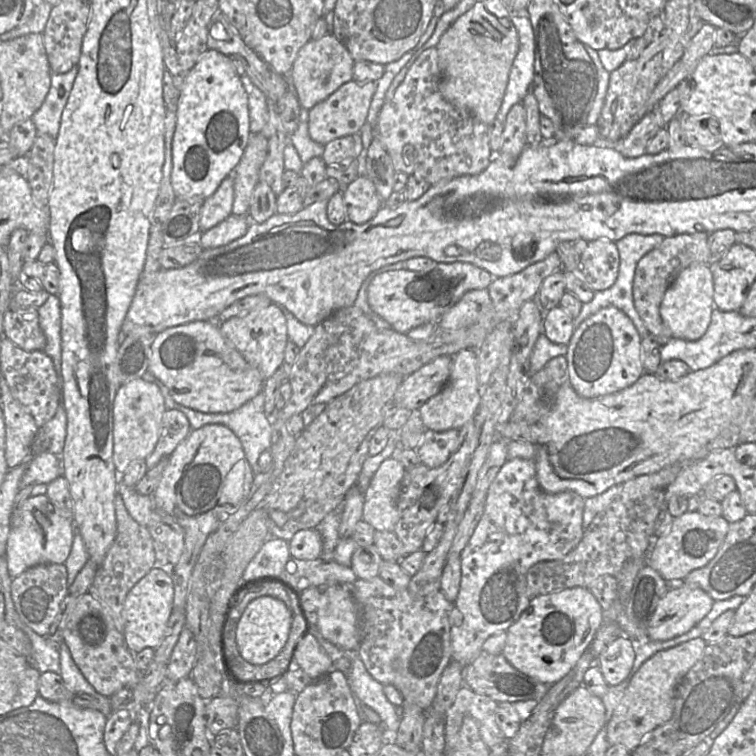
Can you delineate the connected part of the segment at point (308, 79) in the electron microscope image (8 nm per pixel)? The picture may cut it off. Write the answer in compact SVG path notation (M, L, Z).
M331 33L308 41L299 50L290 72L300 105L309 110L352 80L354 62L346 47Z

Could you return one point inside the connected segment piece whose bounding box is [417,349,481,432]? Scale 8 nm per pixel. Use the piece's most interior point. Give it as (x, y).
(456, 404)

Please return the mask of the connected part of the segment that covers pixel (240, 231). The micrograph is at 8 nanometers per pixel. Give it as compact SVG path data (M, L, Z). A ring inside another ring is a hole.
M233 214L216 226L201 231L197 240L204 249L224 246L245 235L250 223L248 217Z

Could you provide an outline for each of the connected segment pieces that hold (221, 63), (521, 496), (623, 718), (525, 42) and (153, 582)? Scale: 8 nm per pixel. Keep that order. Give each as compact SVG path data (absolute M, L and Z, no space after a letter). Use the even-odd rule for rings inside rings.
M208 49L187 72L177 102L171 181L177 197L210 197L240 162L250 131L248 97L229 57Z
M522 458L507 459L499 469L495 479L488 488L483 513L481 518L465 548L460 554L461 563L461 582L458 596L454 602L455 608L452 612L452 628L451 628L451 660L455 660L462 665L462 667L472 663L483 651L482 646L487 638L494 634L508 630L514 624L521 614L527 609L530 601L533 599L532 595L528 594L526 586L526 574L529 569L537 562L556 560L564 557L571 552L581 541L584 533L583 527L583 510L584 500L575 492L565 491L556 494L544 492L537 481L536 468L534 460L527 460Z
M701 637L659 651L646 660L631 678L629 685L607 723L609 745L621 745L629 752L640 745L656 727L673 714L675 690L680 680L701 659L706 643Z
M527 8L512 13L518 32L519 49L511 66L506 90L496 120L504 123L511 107L522 103L534 80L535 39Z
M153 567L128 592L123 606L123 636L129 650L139 652L145 648L155 649L162 643L168 620L174 607L174 587L169 574Z

